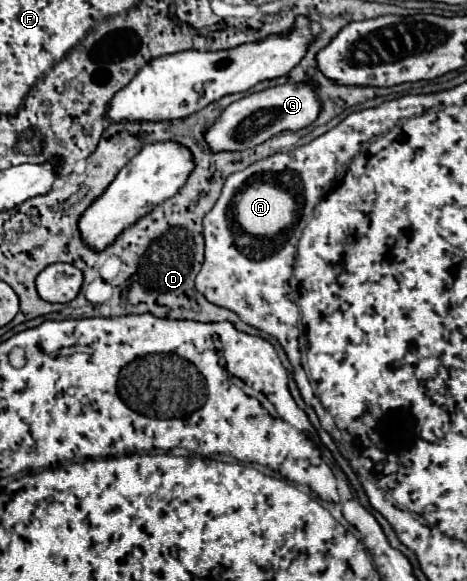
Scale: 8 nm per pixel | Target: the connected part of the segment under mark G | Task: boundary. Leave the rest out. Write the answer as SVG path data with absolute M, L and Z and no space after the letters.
M284 83L276 87L268 87L260 93L252 93L242 97L240 101L234 101L228 105L220 117L206 129L204 141L208 143L208 149L212 153L222 151L246 151L252 149L270 137L282 133L282 131L298 131L302 127L308 127L320 111L320 103L316 99L316 93L312 85L308 83Z

